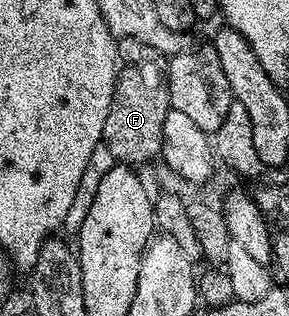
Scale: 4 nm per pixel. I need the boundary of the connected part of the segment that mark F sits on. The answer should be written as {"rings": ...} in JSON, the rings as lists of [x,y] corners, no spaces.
{"rings":[[[124,37],[118,41],[118,63],[112,107],[108,119],[104,119],[102,144],[112,151],[115,162],[139,167],[157,158],[162,151],[164,119],[171,109],[166,86],[167,62],[148,43]]]}

